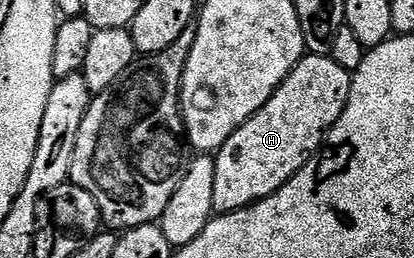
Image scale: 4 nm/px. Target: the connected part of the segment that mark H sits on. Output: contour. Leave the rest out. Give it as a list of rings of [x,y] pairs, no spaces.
[[[304,55],[281,86],[214,153],[215,212],[236,212],[269,198],[294,178],[322,149],[327,132],[349,102],[352,73],[341,70],[330,56]]]

